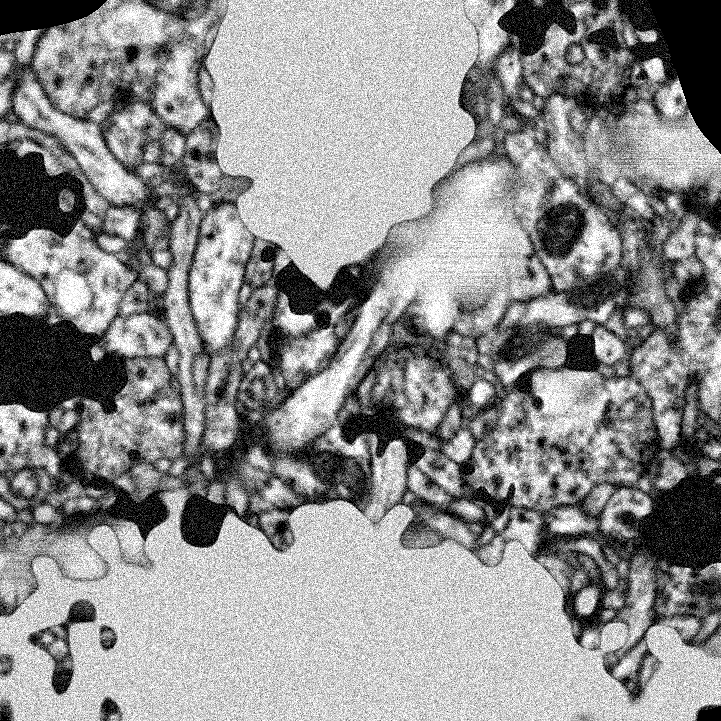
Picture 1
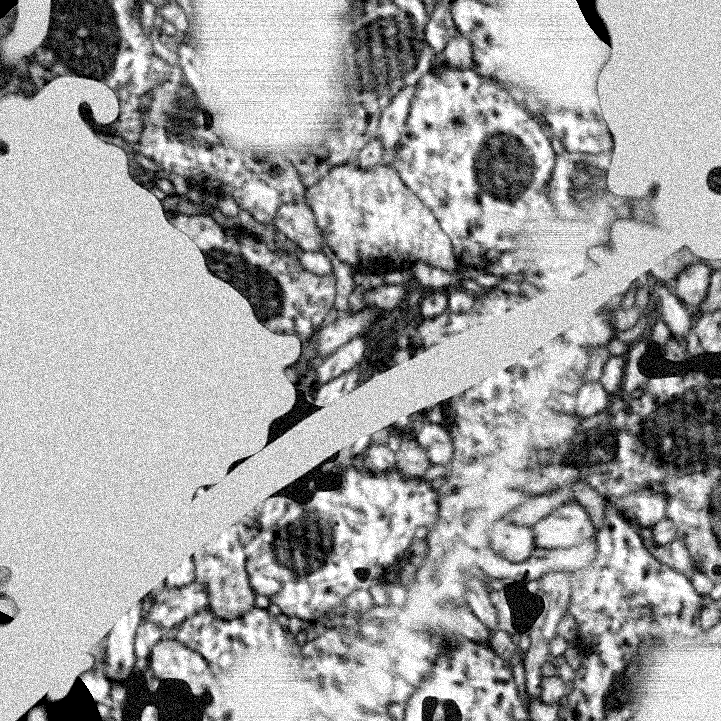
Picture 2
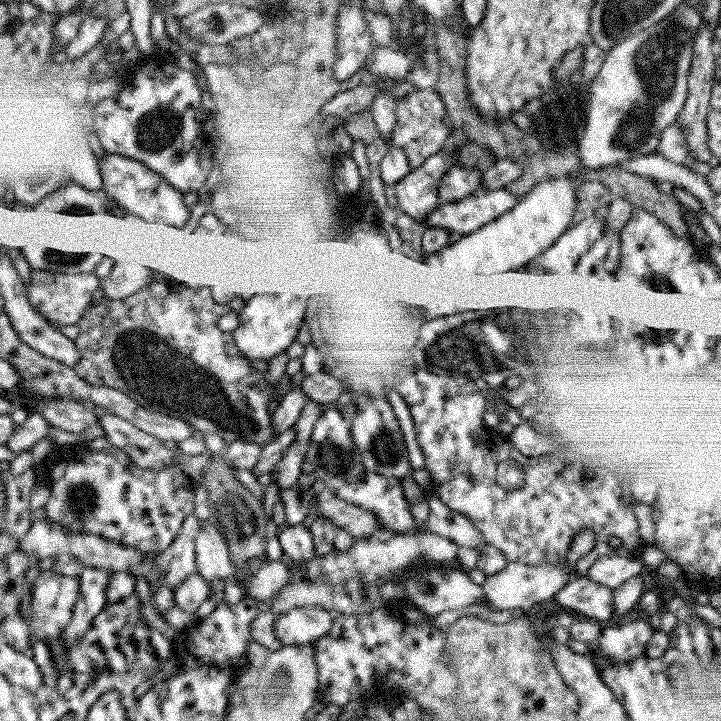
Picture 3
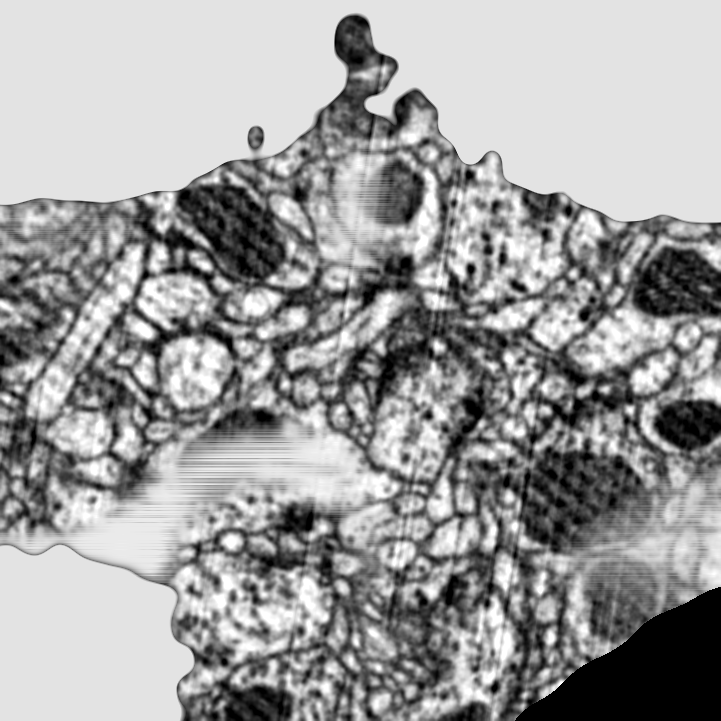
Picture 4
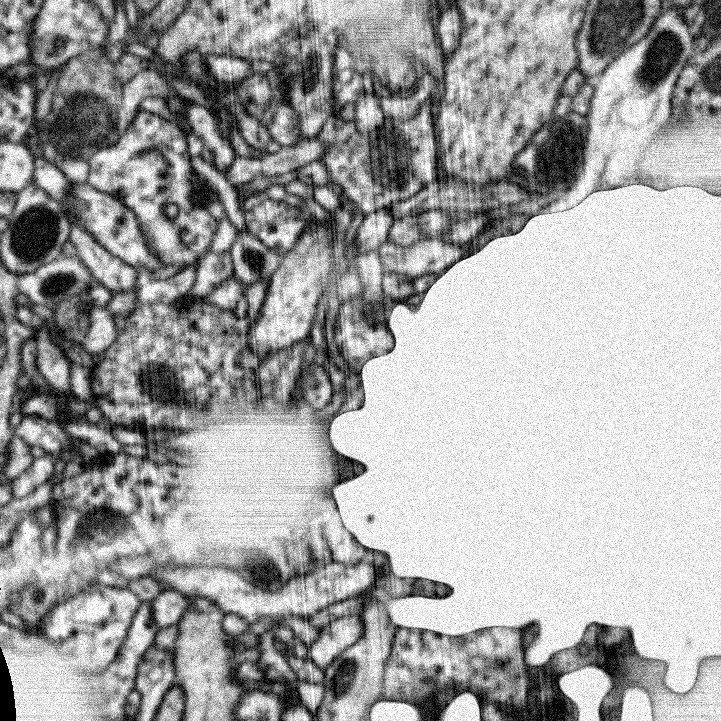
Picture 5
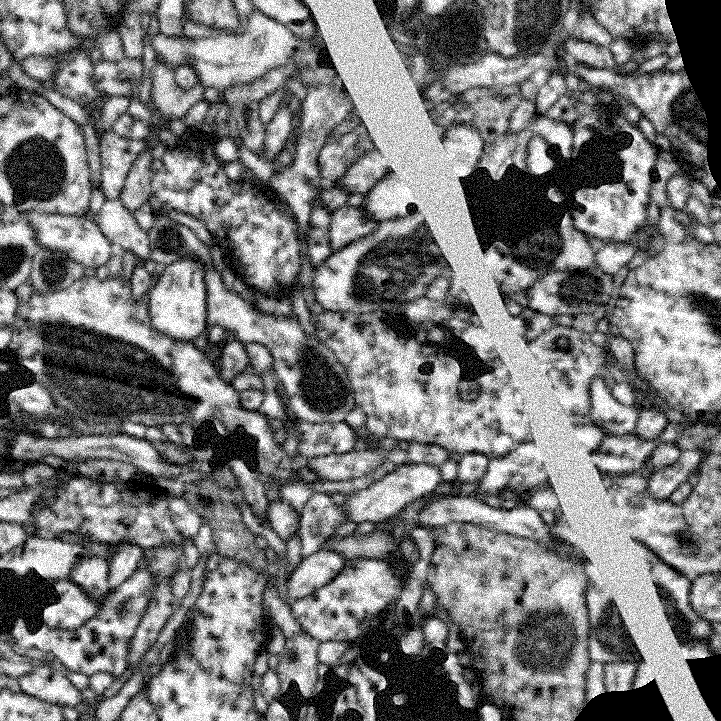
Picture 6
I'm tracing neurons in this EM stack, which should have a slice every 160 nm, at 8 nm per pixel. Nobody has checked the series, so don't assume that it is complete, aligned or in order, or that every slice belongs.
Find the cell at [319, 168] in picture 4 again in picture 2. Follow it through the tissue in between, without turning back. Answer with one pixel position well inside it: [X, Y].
[297, 224]

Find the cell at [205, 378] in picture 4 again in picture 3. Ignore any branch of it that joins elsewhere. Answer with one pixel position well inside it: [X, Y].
[268, 322]

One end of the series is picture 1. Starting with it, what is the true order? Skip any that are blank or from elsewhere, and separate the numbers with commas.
1, 5, 3, 6, 2, 4

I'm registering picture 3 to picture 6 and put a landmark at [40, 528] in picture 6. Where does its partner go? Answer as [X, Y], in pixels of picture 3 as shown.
[68, 502]

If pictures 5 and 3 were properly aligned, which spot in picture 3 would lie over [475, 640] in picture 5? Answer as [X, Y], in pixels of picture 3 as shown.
[417, 646]

